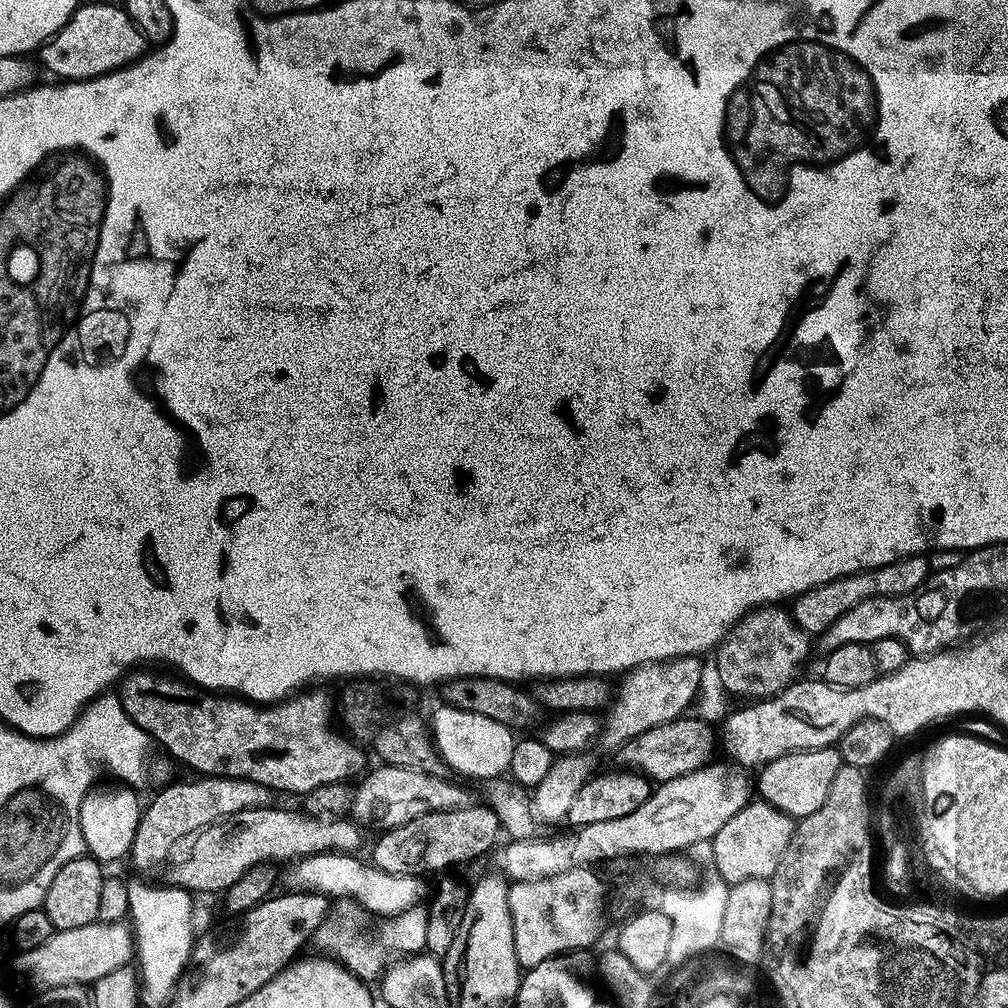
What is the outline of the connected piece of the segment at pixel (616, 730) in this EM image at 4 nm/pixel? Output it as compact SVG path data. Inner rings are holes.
M677 658L663 662L653 662L641 666L625 675L615 701L610 708L612 717L608 720L608 728L616 742L628 740L631 736L645 734L651 727L679 720L685 715L684 710L690 708L695 701L702 683L700 663L696 658Z

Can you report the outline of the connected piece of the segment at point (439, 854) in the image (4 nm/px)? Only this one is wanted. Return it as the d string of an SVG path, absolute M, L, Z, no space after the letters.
M479 806L428 812L400 828L385 831L373 846L372 856L376 859L375 867L392 876L427 877L428 872L440 872L443 868L476 860L479 856L487 857L497 843L496 831L499 833L501 828L495 812Z

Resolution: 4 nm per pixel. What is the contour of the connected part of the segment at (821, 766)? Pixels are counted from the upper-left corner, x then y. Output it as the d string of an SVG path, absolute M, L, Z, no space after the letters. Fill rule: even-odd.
M836 746L787 752L777 760L768 761L759 769L759 799L793 818L814 814L814 810L818 810L822 802L826 802L826 794L830 794L830 785L834 783L834 774L838 774L841 763L840 749Z

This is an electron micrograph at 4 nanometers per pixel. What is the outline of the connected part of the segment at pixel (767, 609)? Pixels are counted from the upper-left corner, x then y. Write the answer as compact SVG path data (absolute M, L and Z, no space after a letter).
M761 606L737 620L715 649L715 675L729 694L748 692L761 684L775 694L797 675L796 667L808 656L809 633L803 632L784 606Z

